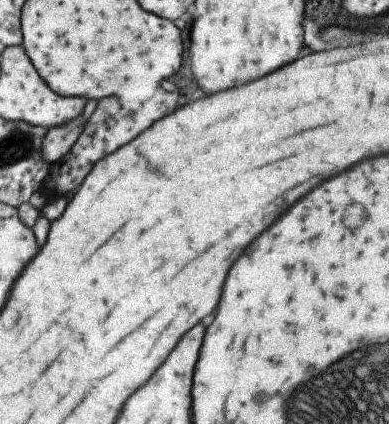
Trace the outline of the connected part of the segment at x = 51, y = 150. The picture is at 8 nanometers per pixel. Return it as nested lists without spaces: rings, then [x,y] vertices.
[[[81,118],[67,122],[64,126],[47,129],[40,145],[40,160],[45,165],[62,158],[78,140],[81,132]]]

